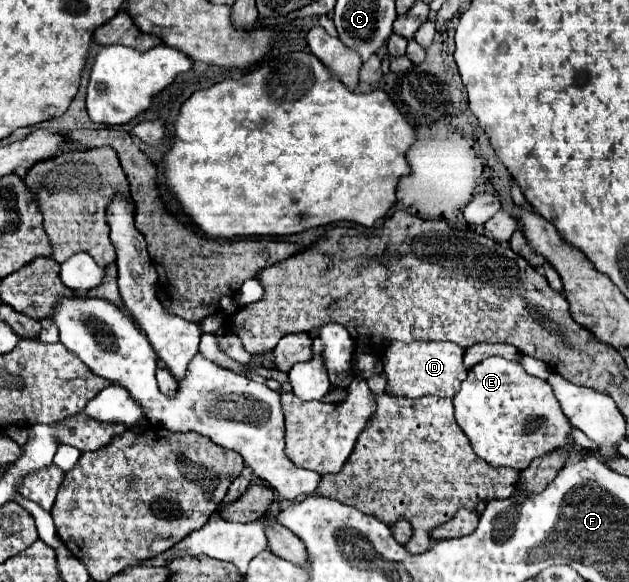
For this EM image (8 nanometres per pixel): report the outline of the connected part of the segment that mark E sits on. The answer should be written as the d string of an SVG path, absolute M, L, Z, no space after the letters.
M489 356L475 364L453 398L455 420L467 434L473 452L493 466L525 470L533 458L567 444L569 420L547 380L527 374L517 362Z

